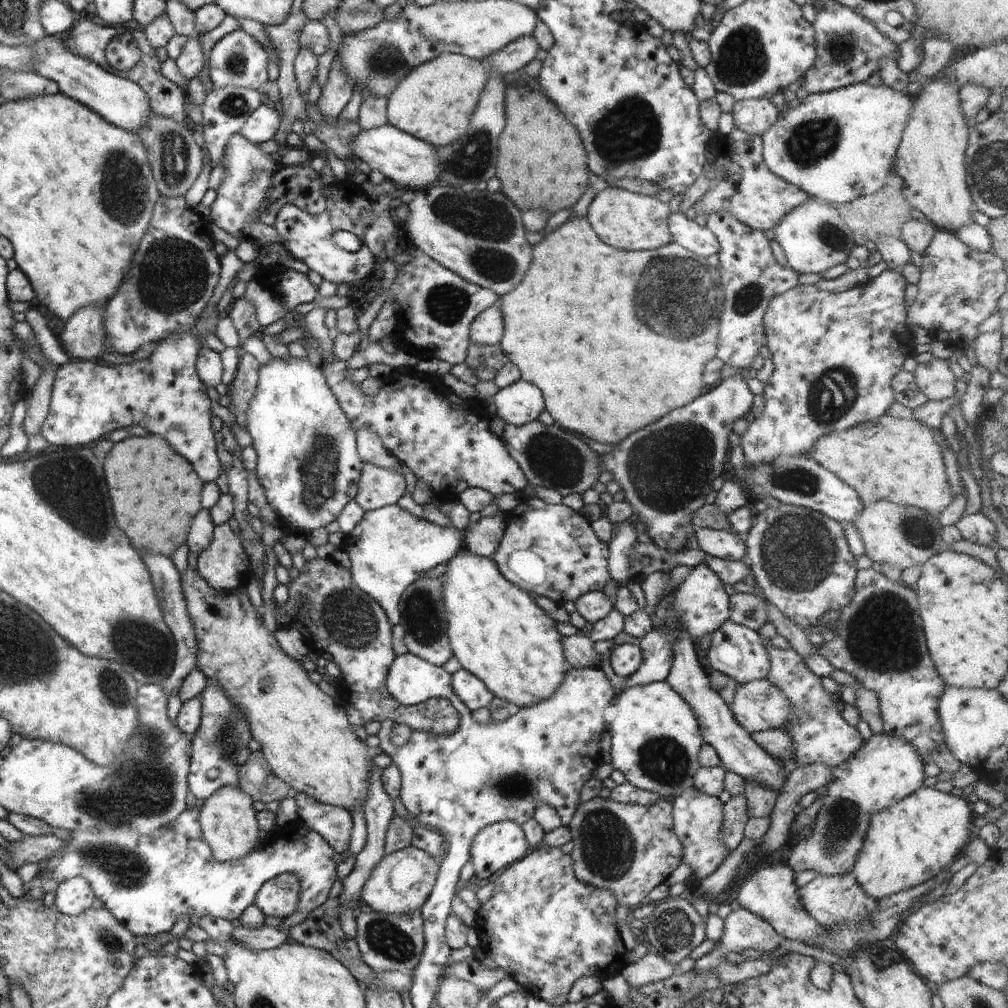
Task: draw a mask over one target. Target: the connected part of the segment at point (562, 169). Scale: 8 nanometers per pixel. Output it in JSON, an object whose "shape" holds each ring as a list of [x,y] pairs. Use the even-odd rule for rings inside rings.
{"shape":[[[524,74],[519,80],[507,85],[505,110],[508,120],[506,120],[506,128],[499,136],[495,174],[501,182],[501,191],[520,211],[542,209],[552,216],[559,210],[572,209],[590,185],[587,154],[578,129],[560,112],[557,104],[540,90],[537,79]]]}

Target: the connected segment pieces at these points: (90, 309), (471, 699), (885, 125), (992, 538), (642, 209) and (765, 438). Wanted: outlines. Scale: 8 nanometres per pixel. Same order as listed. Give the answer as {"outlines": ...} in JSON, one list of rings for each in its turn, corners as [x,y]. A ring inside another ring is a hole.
{"outlines":[[[[88,305],[71,316],[64,325],[62,334],[58,336],[60,351],[66,352],[71,359],[100,359],[104,352],[105,306]]],[[[465,668],[451,675],[451,685],[458,698],[472,711],[487,707],[495,696],[486,685]]],[[[856,83],[847,87],[842,87],[833,91],[821,93],[808,93],[808,95],[792,105],[788,105],[782,111],[779,111],[779,119],[768,130],[762,134],[763,139],[763,156],[766,166],[772,171],[772,174],[779,176],[782,180],[797,186],[811,198],[816,198],[821,202],[828,203],[850,203],[851,200],[858,199],[861,196],[874,194],[880,190],[886,182],[886,176],[892,170],[892,164],[896,156],[906,123],[913,111],[913,98],[908,93],[895,91],[893,88],[880,84],[872,86],[868,83]]],[[[982,512],[958,517],[954,525],[960,531],[962,538],[982,546],[991,545],[996,541],[996,525]]],[[[606,187],[598,192],[588,207],[587,219],[604,244],[627,251],[647,251],[672,242],[668,226],[668,204],[658,197],[633,193],[620,187]]],[[[886,269],[880,276],[869,278],[865,283],[855,285],[845,292],[832,293],[824,289],[818,289],[814,285],[798,284],[788,289],[782,294],[776,295],[767,306],[767,311],[763,316],[763,327],[767,346],[772,354],[772,362],[774,363],[774,373],[765,383],[763,396],[765,398],[764,412],[762,416],[755,416],[754,422],[748,425],[748,429],[741,437],[743,454],[745,460],[752,465],[762,463],[770,463],[780,455],[787,457],[803,456],[808,458],[809,453],[813,451],[817,441],[822,437],[828,436],[834,431],[845,431],[860,423],[875,421],[879,416],[886,415],[889,406],[895,401],[894,391],[891,380],[895,374],[903,370],[902,364],[906,360],[906,356],[910,354],[910,346],[906,346],[908,338],[907,312],[904,303],[904,291],[908,282],[900,271]]]]}

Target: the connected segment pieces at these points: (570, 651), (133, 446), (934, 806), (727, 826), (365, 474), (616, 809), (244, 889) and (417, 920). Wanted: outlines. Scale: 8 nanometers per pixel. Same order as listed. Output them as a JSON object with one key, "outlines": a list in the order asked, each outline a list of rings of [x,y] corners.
{"outlines":[[[[578,634],[563,637],[565,659],[570,662],[573,669],[585,669],[590,667],[600,668],[598,661],[600,654],[594,649],[594,642],[585,635]]],[[[152,434],[142,438],[132,436],[114,444],[114,448],[104,460],[104,474],[108,476],[108,488],[112,488],[112,506],[116,508],[116,522],[120,524],[120,528],[124,528],[124,532],[128,532],[128,536],[132,536],[132,544],[136,544],[138,550],[171,558],[179,546],[186,544],[191,522],[203,508],[201,492],[204,482],[196,476],[192,464],[188,464],[180,454],[176,454],[164,438],[156,438]]],[[[922,785],[889,809],[871,816],[863,847],[850,874],[877,901],[922,884],[940,874],[958,854],[966,852],[974,819],[972,800]]],[[[745,793],[731,796],[723,806],[723,837],[729,852],[744,838],[744,827],[748,822],[747,798]]],[[[363,463],[355,501],[368,512],[396,503],[405,490],[406,480],[401,474]]],[[[599,795],[580,803],[570,824],[575,875],[586,884],[613,892],[618,906],[638,906],[651,890],[682,864],[683,846],[673,831],[673,801],[660,797],[652,806],[624,804]]],[[[197,807],[187,808],[176,817],[176,820],[167,830],[160,830],[158,834],[141,835],[130,827],[118,825],[106,831],[83,830],[74,831],[63,848],[60,855],[51,856],[51,859],[39,863],[39,880],[53,878],[59,884],[62,881],[84,877],[87,883],[95,889],[97,897],[104,902],[104,907],[132,934],[136,936],[156,936],[156,934],[170,933],[174,923],[182,915],[202,917],[212,914],[216,918],[234,920],[252,905],[255,895],[260,887],[275,876],[292,873],[300,879],[301,891],[297,911],[314,910],[326,902],[332,884],[336,882],[336,867],[340,856],[317,832],[314,832],[304,822],[296,820],[281,826],[276,840],[266,850],[256,850],[241,861],[220,862],[213,858],[209,844],[203,837],[199,825],[199,812]]],[[[374,910],[368,913],[361,911],[355,920],[357,924],[355,941],[364,962],[370,968],[390,972],[412,972],[416,968],[425,945],[421,910],[404,916]]]]}

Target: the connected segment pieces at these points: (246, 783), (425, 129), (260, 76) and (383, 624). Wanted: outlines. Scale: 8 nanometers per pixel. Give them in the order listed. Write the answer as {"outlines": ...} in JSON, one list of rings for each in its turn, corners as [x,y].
{"outlines":[[[[262,750],[250,753],[246,764],[240,769],[239,786],[253,802],[260,800],[266,803],[296,795],[289,784],[275,776]]],[[[444,53],[418,65],[391,92],[387,100],[388,122],[436,147],[452,144],[467,131],[489,75],[479,60],[458,53]]],[[[240,27],[219,40],[210,52],[210,78],[213,86],[222,88],[228,85],[258,90],[268,80],[268,53],[265,48]]],[[[317,557],[306,561],[304,572],[299,572],[296,581],[286,584],[288,587],[288,601],[283,609],[276,604],[277,626],[279,628],[296,628],[306,638],[311,648],[317,652],[328,652],[332,661],[340,668],[339,691],[340,702],[346,711],[348,720],[352,726],[364,726],[372,720],[390,720],[390,722],[404,723],[413,731],[424,731],[435,735],[450,736],[456,732],[461,718],[459,712],[452,706],[448,699],[432,697],[423,703],[402,706],[394,700],[388,692],[386,679],[388,669],[396,658],[393,641],[393,624],[388,620],[384,609],[365,592],[362,592],[352,580],[351,572],[335,562],[333,559],[321,559]]]]}

